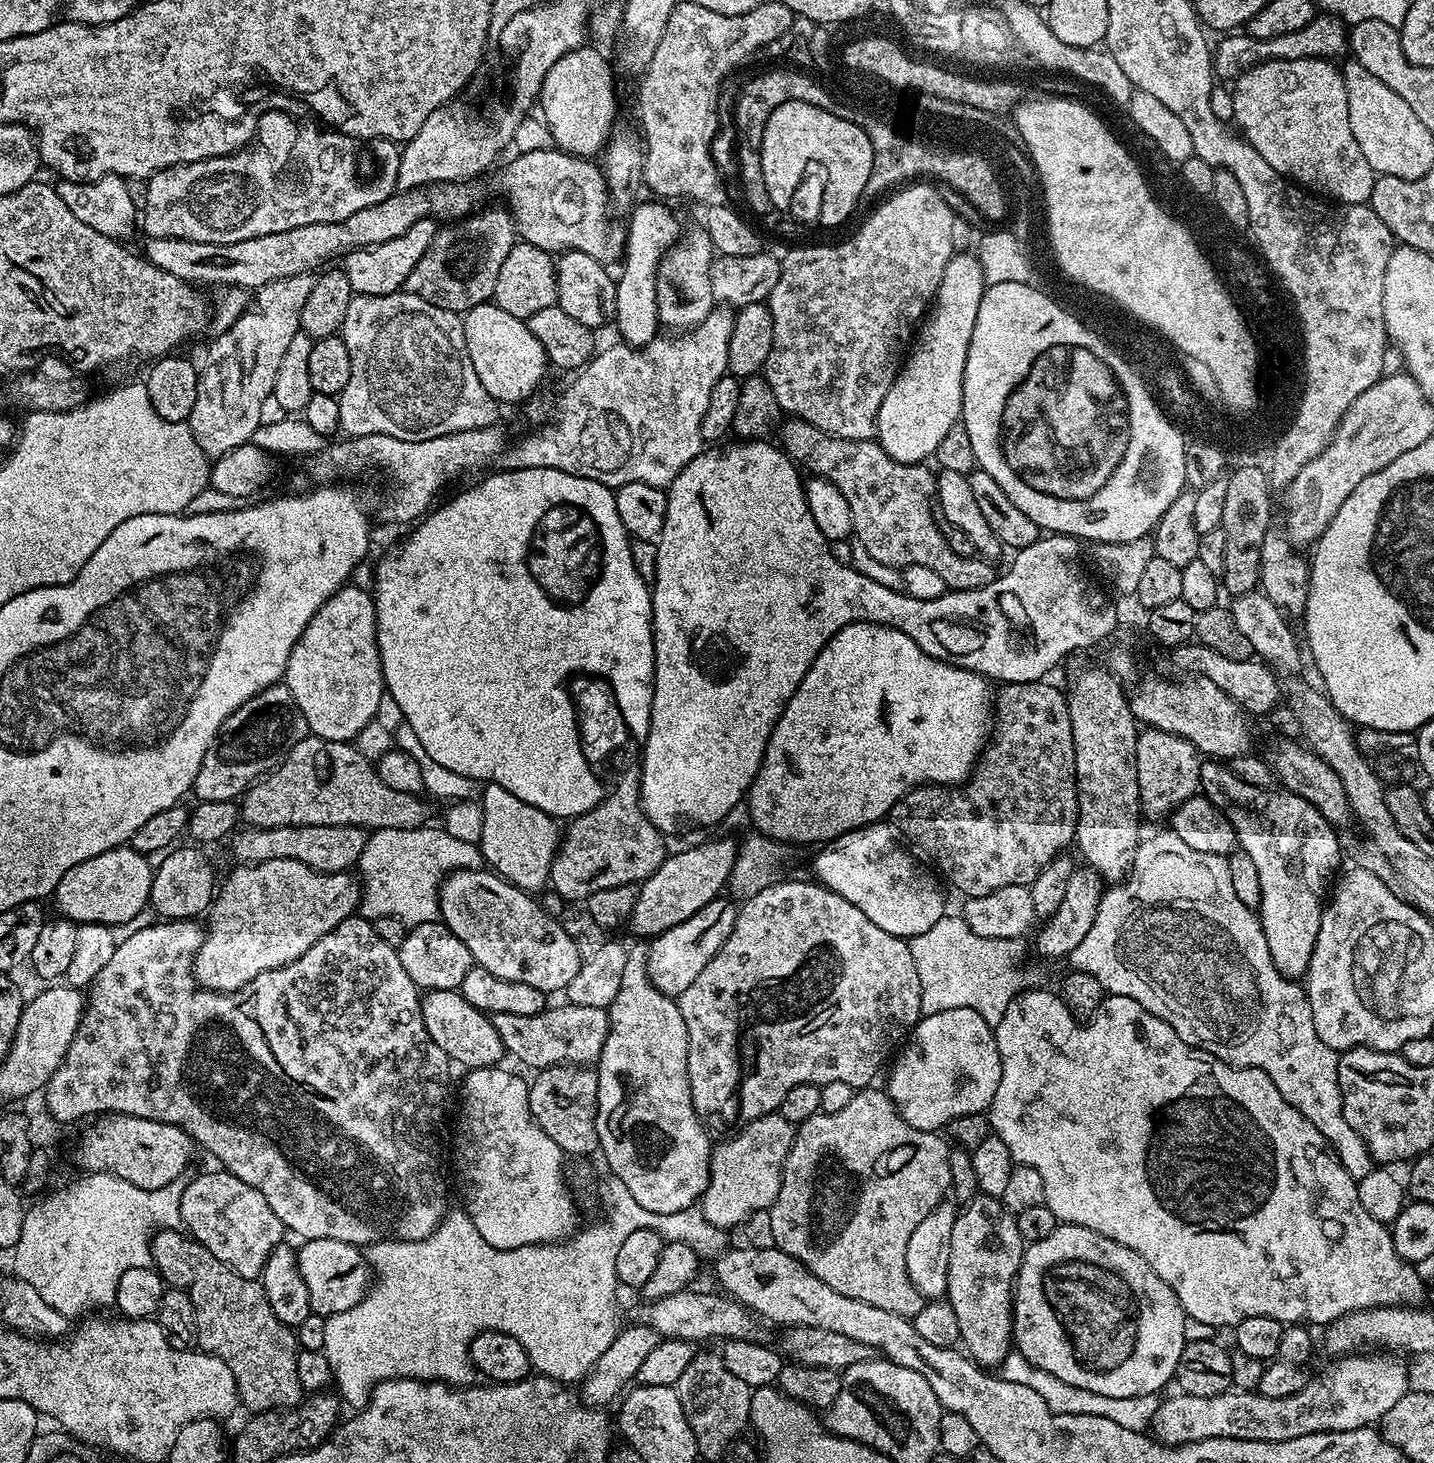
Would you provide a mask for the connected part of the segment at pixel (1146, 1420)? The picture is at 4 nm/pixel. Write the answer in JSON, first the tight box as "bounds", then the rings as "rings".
{"bounds":[998,1350,1161,1431],"rings":[[[1015,1350],[1009,1351],[1008,1356],[998,1365],[998,1372],[1006,1382],[1022,1382],[1022,1386],[1030,1386],[1030,1390],[1036,1391],[1042,1397],[1042,1402],[1050,1406],[1052,1412],[1094,1414],[1094,1418],[1110,1418],[1110,1422],[1118,1422],[1118,1426],[1123,1426],[1126,1430],[1145,1431],[1160,1408],[1161,1397],[1156,1394],[1130,1398],[1106,1398],[1106,1394],[1094,1394],[1094,1390],[1082,1390],[1078,1386],[1070,1386],[1070,1382],[1062,1382],[1054,1378],[1054,1374],[1046,1374],[1046,1370],[1035,1368],[1021,1352]]]}

